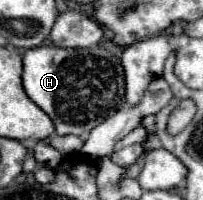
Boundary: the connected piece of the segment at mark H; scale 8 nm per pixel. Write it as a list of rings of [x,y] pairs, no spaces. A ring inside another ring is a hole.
[[[36,46],[24,52],[24,90],[56,126],[56,134],[86,136],[94,126],[124,106],[124,70],[120,60],[100,46],[56,48]]]

